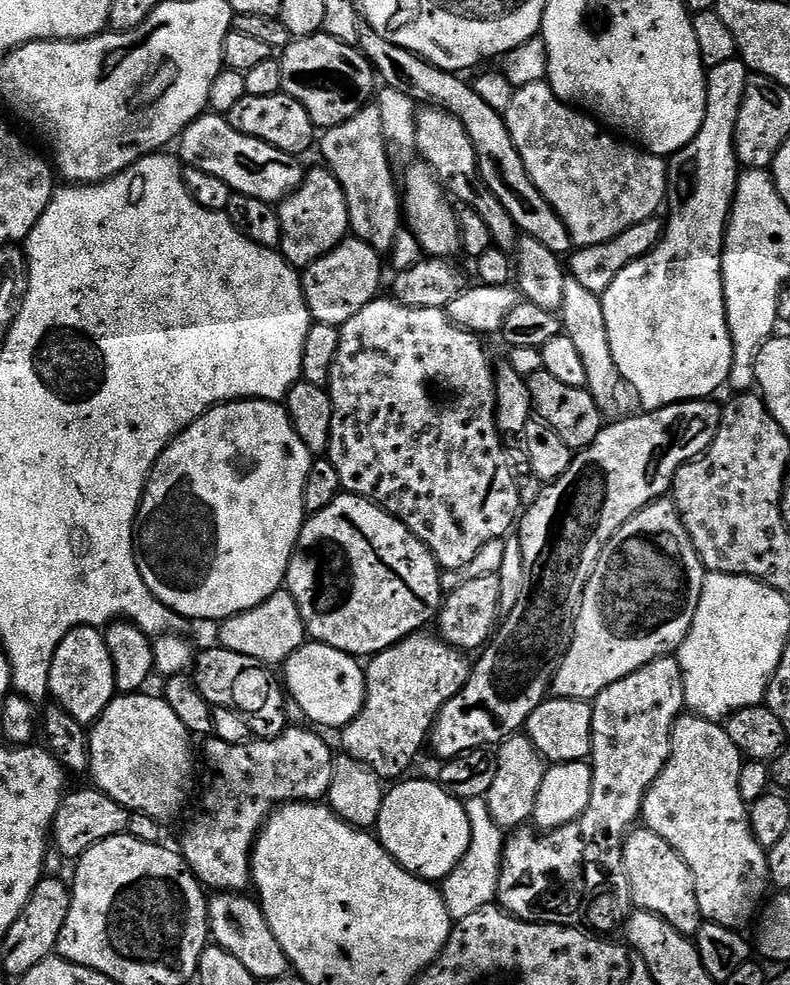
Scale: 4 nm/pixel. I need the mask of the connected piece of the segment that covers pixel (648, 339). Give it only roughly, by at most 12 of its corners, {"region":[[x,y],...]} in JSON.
{"region":[[743,63],[707,69],[656,247],[602,294],[651,410],[715,397]]}

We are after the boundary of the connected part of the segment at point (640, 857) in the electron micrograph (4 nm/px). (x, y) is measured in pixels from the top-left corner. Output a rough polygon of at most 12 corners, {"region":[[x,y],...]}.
{"region":[[654,830],[624,837],[635,907],[695,937],[694,878]]}

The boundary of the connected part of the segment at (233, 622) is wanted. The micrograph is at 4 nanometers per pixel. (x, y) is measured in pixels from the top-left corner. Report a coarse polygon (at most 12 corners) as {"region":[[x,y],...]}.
{"region":[[286,590],[219,625],[219,647],[269,666],[306,643]]}

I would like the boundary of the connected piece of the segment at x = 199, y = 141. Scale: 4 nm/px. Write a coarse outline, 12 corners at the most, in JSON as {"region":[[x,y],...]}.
{"region":[[198,117],[178,138],[187,167],[267,204],[304,182],[297,157]]}

